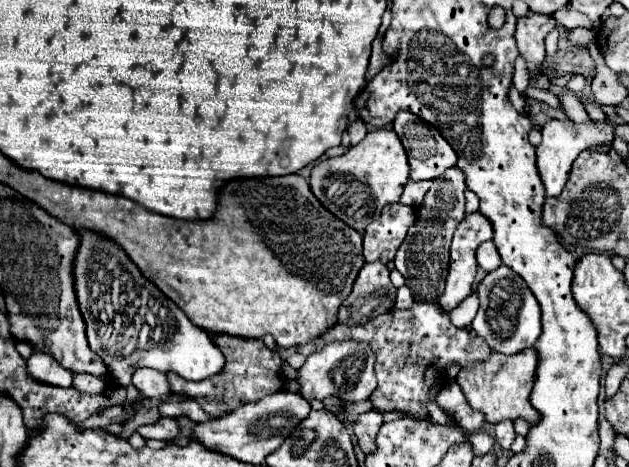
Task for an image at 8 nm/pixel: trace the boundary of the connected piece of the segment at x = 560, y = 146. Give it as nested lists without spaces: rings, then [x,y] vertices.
[[[549,120],[541,128],[543,140],[537,146],[537,170],[545,186],[545,196],[559,196],[567,178],[571,164],[579,156],[581,150],[587,150],[589,146],[609,144],[613,140],[613,122],[599,122],[599,124],[563,124],[559,120]]]

